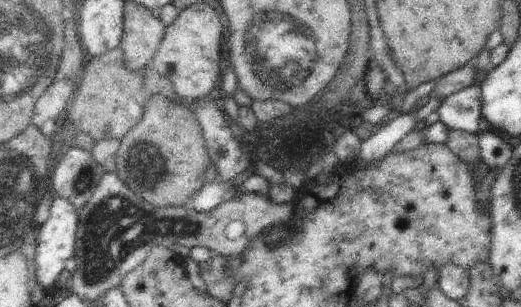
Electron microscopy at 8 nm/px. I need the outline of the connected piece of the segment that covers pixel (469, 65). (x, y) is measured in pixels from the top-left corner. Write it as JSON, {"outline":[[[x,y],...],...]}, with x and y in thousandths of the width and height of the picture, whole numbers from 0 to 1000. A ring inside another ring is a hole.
{"outline":[[[898,199],[889,218],[852,244],[843,261],[841,280],[825,303],[823,322],[854,322],[908,274],[923,274],[937,238],[935,228],[914,228],[912,199]]]}

